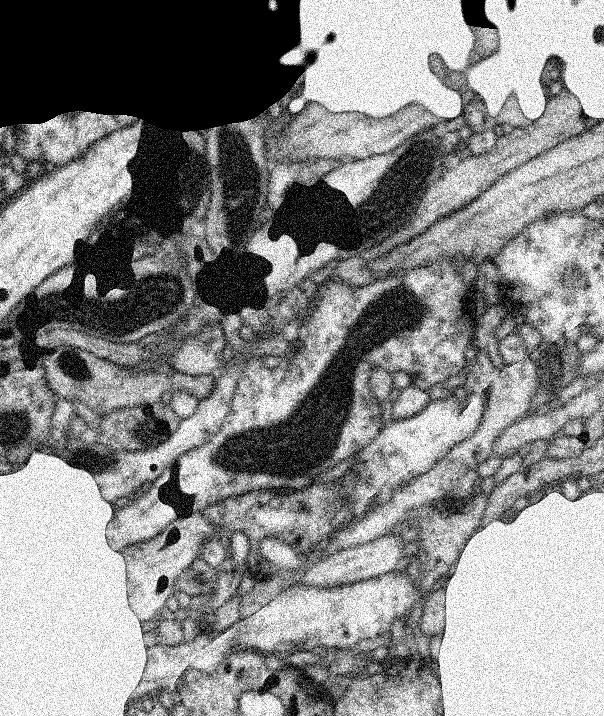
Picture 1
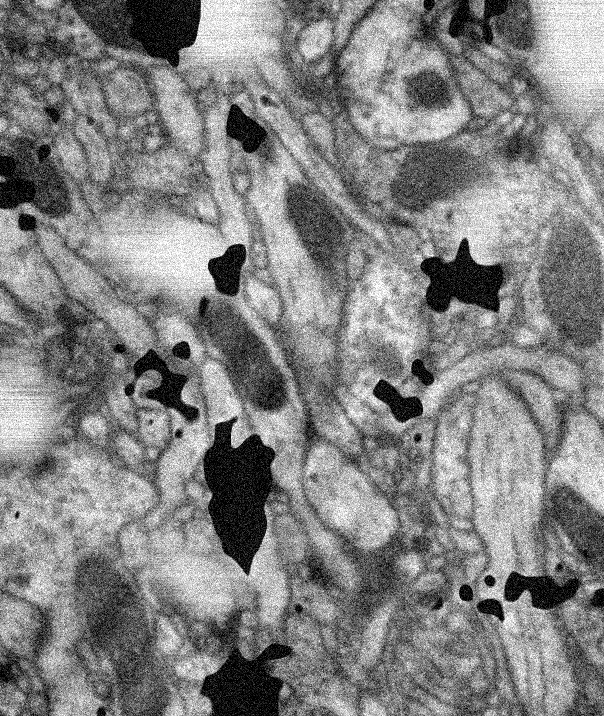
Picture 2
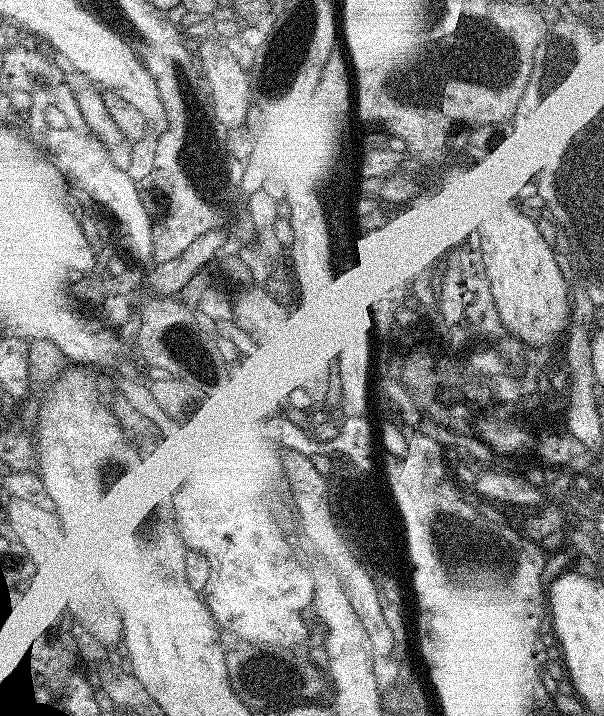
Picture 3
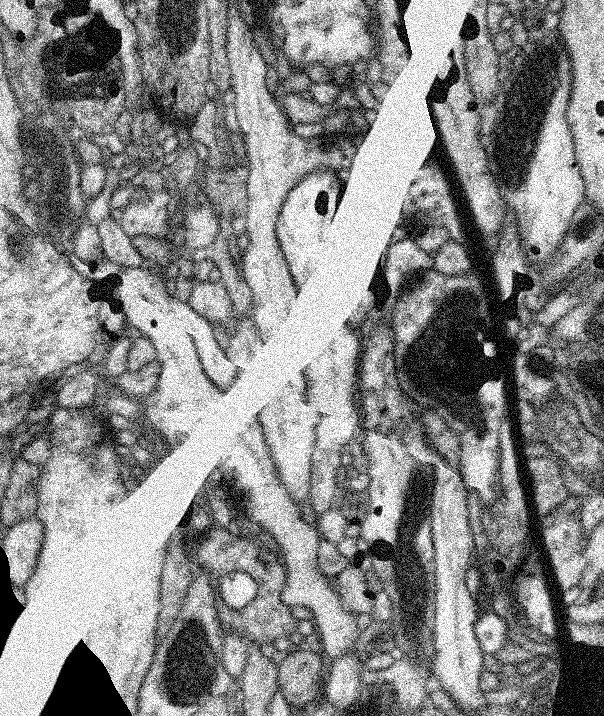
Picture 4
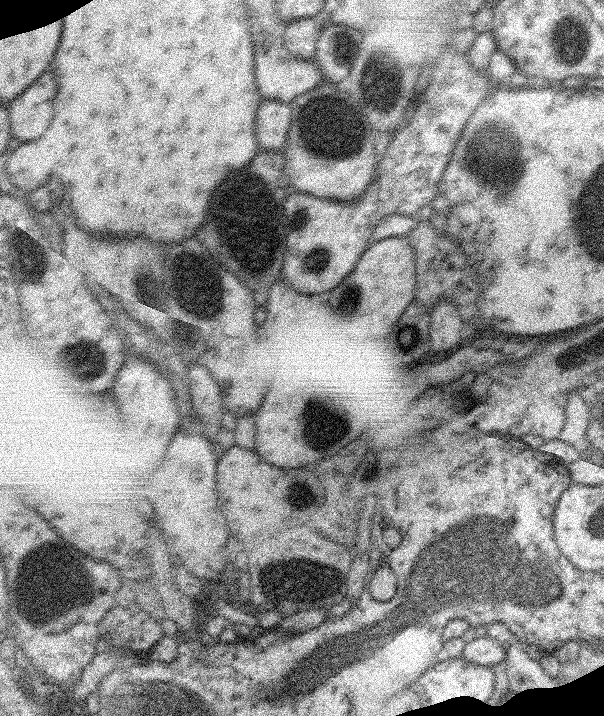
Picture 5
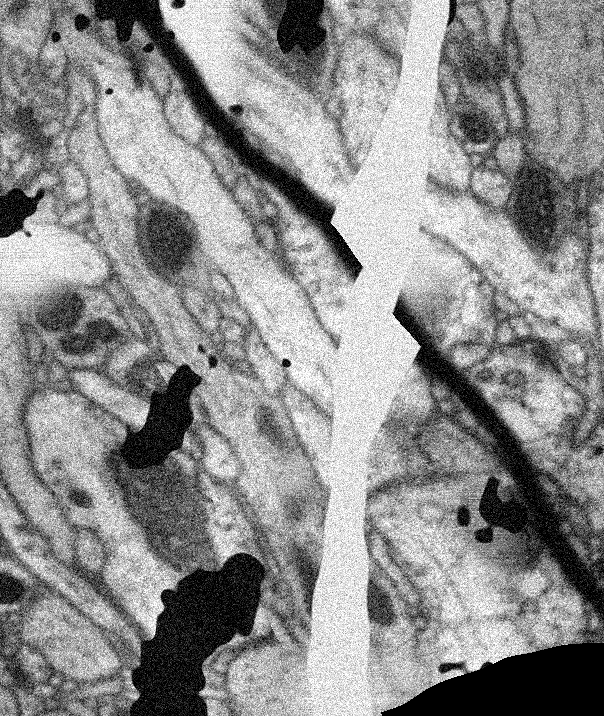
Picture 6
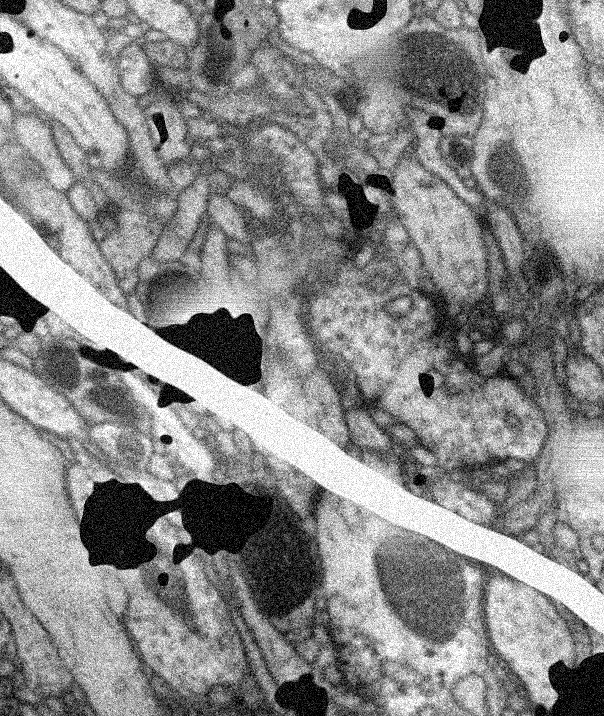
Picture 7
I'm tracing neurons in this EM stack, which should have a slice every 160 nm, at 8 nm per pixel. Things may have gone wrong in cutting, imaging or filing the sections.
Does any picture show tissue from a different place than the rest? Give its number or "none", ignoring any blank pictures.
5

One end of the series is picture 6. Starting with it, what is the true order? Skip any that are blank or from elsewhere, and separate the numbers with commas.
6, 7, 3, 2, 4, 1

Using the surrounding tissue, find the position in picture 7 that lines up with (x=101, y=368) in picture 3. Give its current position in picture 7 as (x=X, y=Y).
(x=36, y=421)

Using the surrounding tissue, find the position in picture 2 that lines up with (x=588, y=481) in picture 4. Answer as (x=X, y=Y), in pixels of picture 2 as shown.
(x=476, y=152)

